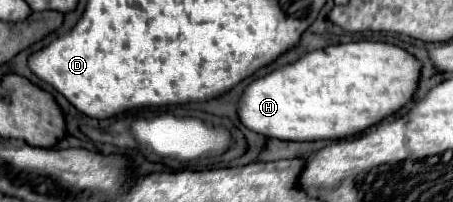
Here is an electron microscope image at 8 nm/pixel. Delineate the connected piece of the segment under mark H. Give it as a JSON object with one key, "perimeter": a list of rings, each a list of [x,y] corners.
{"perimeter":[[[349,42],[313,50],[299,60],[279,66],[277,70],[255,78],[241,94],[237,104],[237,116],[241,124],[257,134],[279,140],[341,140],[363,132],[377,124],[381,118],[397,112],[415,92],[421,64],[405,50],[383,42]]]}

